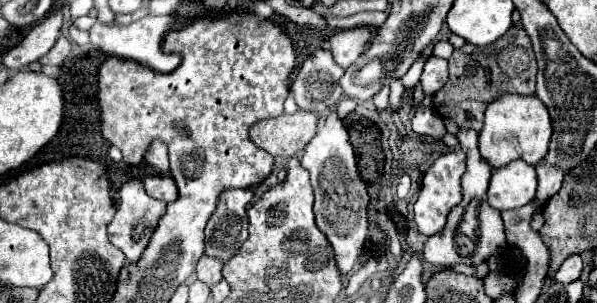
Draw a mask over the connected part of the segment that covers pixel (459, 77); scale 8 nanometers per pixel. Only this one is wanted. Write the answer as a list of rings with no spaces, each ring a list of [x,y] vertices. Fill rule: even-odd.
[[[513,26],[511,30],[511,44],[515,46],[521,46],[531,62],[529,62],[529,68],[519,74],[519,76],[507,76],[499,64],[497,64],[497,54],[499,50],[495,46],[489,46],[489,48],[481,48],[481,46],[473,46],[473,44],[465,44],[463,48],[455,50],[453,56],[449,58],[449,80],[447,84],[435,94],[435,100],[433,100],[433,110],[447,118],[447,120],[453,120],[459,128],[473,128],[473,130],[481,130],[483,126],[483,112],[485,112],[485,106],[493,100],[493,98],[499,98],[501,94],[507,94],[507,92],[513,92],[513,94],[533,94],[535,92],[535,74],[537,74],[537,62],[533,58],[533,50],[531,50],[531,42],[529,42],[529,36],[527,32],[521,28],[521,26]]]

